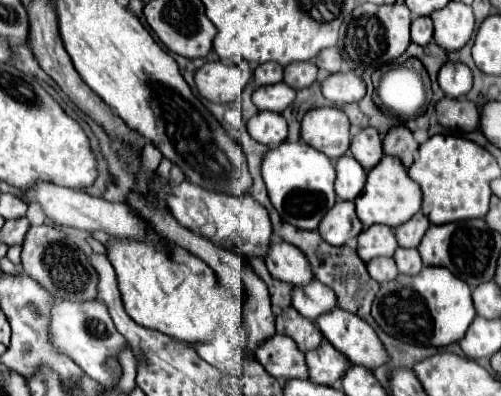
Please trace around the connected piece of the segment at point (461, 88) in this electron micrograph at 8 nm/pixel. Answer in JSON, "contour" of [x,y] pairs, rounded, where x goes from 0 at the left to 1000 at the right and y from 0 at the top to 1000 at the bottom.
{"contour":[[[892,157],[876,177],[876,217],[900,247],[928,242],[940,227],[940,177],[920,157]]]}

